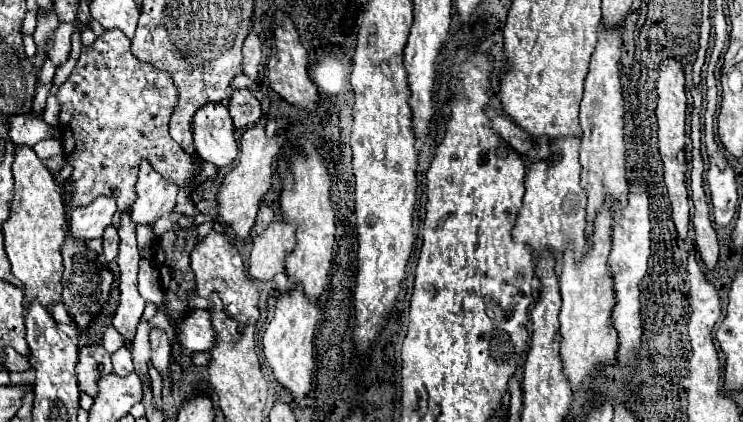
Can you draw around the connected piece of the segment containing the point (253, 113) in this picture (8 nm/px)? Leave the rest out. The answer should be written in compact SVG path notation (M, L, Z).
M234 90L228 102L228 110L236 128L246 128L260 118L260 102L250 90Z

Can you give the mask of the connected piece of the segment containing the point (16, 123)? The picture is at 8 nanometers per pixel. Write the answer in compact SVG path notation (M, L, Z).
M24 114L8 116L8 124L10 124L10 136L16 142L16 146L34 146L38 140L50 138L50 132L54 130L44 120L30 118Z

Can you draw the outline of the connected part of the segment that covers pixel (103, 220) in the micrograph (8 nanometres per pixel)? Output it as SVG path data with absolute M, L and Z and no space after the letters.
M100 196L84 208L74 208L70 212L70 234L80 240L100 238L104 228L110 226L112 214L116 212L114 198Z

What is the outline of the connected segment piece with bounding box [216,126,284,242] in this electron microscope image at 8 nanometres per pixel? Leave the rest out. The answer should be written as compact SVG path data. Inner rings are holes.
M252 126L240 136L238 164L236 164L236 168L232 168L230 174L224 176L224 180L218 188L218 196L216 196L218 198L218 216L232 230L232 236L236 242L244 242L250 236L258 206L272 184L272 160L278 154L282 144L284 144L282 136L266 138L262 126Z

